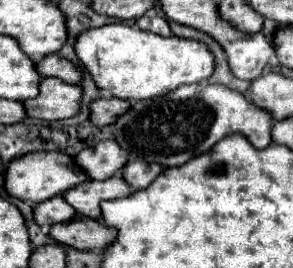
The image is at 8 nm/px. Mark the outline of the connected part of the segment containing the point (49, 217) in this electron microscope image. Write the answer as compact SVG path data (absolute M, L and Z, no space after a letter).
M54 196L52 200L44 200L34 208L34 220L38 226L54 226L56 222L68 222L76 216L76 210L62 198Z

